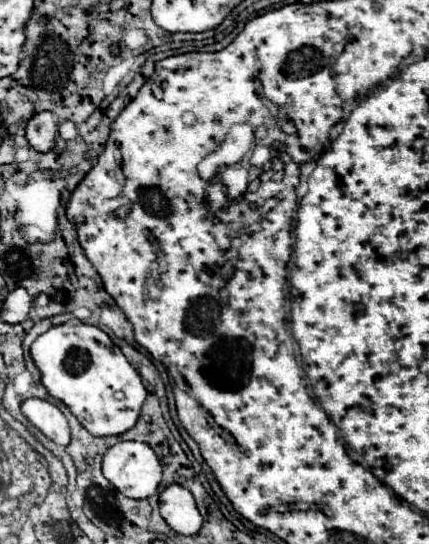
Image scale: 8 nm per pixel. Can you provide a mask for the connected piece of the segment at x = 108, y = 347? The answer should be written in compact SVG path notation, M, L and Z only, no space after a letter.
M88 323L52 327L30 345L30 353L48 393L60 399L92 435L122 435L136 425L146 389L138 371L100 327Z

